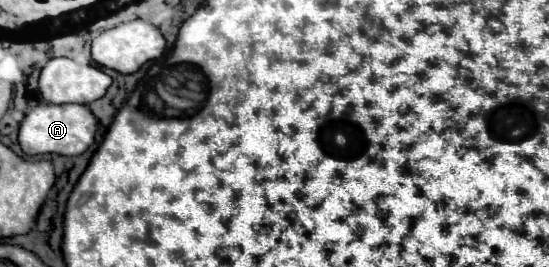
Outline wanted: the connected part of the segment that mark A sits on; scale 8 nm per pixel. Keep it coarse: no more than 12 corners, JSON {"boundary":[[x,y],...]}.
{"boundary":[[38,104],[22,120],[28,156],[80,156],[98,120],[88,106]]}

